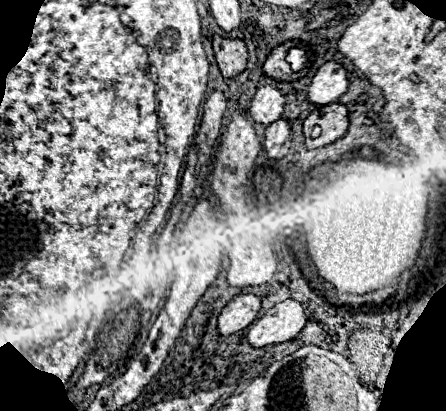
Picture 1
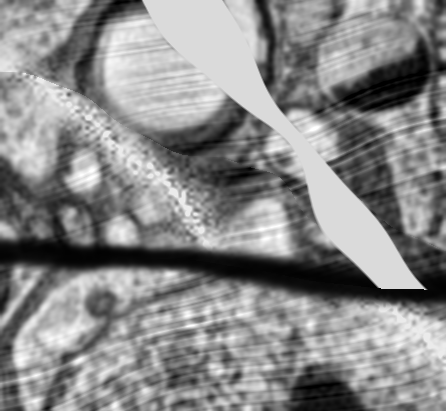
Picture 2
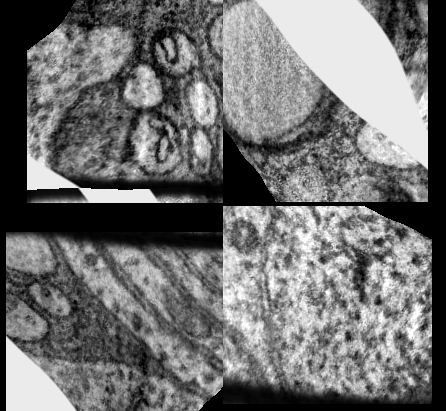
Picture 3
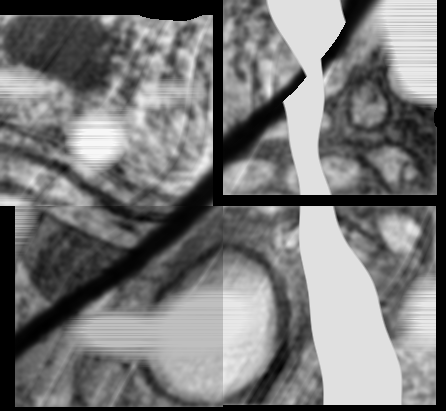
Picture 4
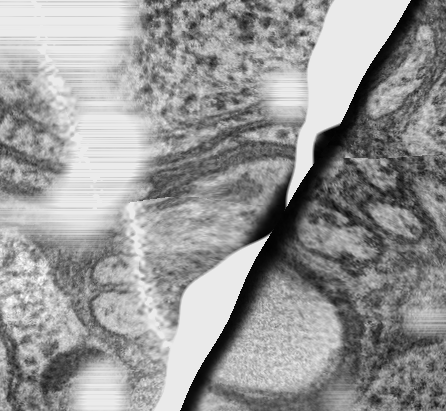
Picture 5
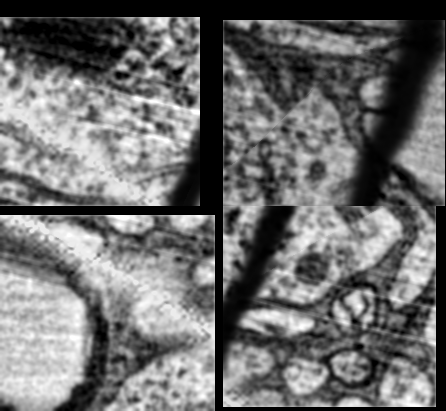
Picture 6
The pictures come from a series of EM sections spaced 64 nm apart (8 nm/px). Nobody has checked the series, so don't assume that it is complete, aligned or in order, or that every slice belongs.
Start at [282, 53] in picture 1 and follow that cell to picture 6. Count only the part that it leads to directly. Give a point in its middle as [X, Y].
[349, 367]

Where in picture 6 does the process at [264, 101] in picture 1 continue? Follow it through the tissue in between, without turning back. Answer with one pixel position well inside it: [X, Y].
[303, 377]

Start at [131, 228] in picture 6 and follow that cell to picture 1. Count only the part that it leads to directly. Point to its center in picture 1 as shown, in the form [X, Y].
[328, 87]

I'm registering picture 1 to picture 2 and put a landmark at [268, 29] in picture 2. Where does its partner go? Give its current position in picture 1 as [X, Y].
[365, 307]

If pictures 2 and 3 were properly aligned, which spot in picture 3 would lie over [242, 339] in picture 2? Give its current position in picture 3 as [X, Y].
[348, 363]

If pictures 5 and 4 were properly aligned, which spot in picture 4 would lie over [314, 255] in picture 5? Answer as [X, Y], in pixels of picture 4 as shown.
[275, 250]

